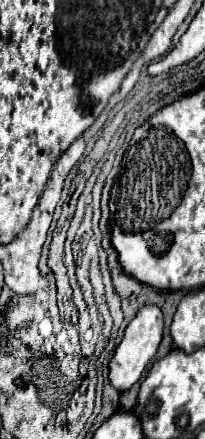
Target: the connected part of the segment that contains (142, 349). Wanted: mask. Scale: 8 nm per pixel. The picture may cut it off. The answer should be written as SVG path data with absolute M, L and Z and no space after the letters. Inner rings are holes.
M144 306L136 316L134 320L126 326L126 332L124 332L124 338L120 342L120 346L116 348L112 360L110 360L110 382L116 390L120 392L126 392L130 390L144 374L148 362L154 358L160 342L162 342L162 330L164 330L164 316L160 312L158 306Z

